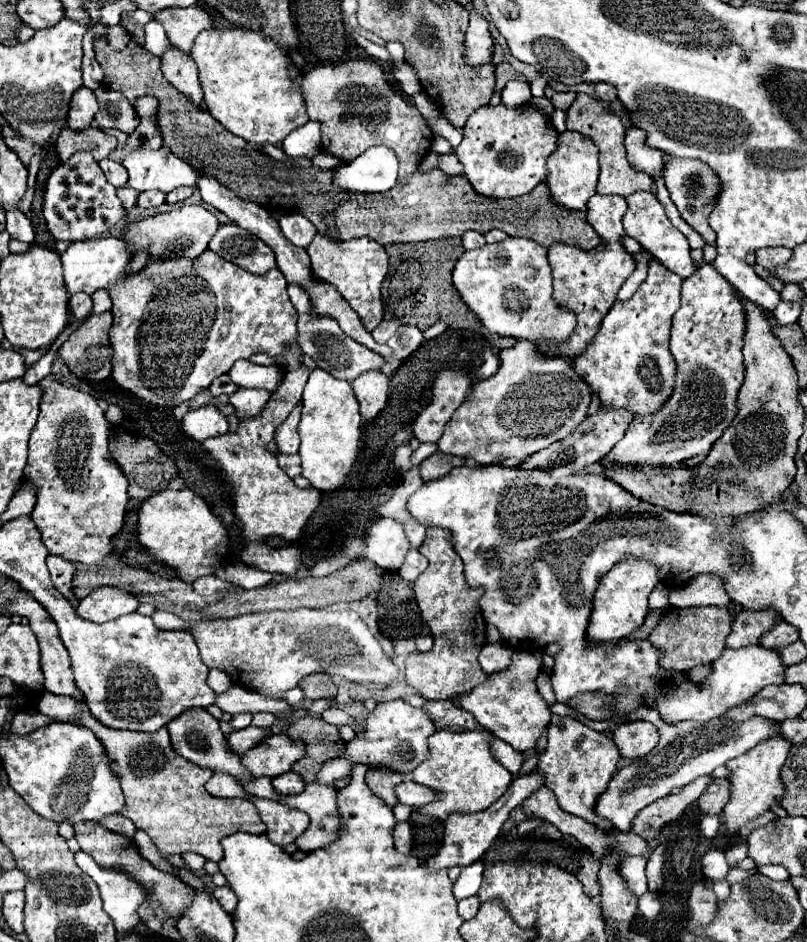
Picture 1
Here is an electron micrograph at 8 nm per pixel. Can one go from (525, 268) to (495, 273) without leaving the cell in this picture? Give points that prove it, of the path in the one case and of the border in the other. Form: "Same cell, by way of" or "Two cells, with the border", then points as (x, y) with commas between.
Same cell, by way of (510, 278)

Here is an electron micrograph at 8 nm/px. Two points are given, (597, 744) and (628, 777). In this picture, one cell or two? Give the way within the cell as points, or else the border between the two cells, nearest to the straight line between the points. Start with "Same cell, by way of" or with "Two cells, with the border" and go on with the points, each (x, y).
Two cells, with the border (613, 828), (612, 824), (605, 822), (605, 819), (597, 818), (593, 814), (593, 804), (597, 796), (608, 786), (609, 780), (617, 771)

